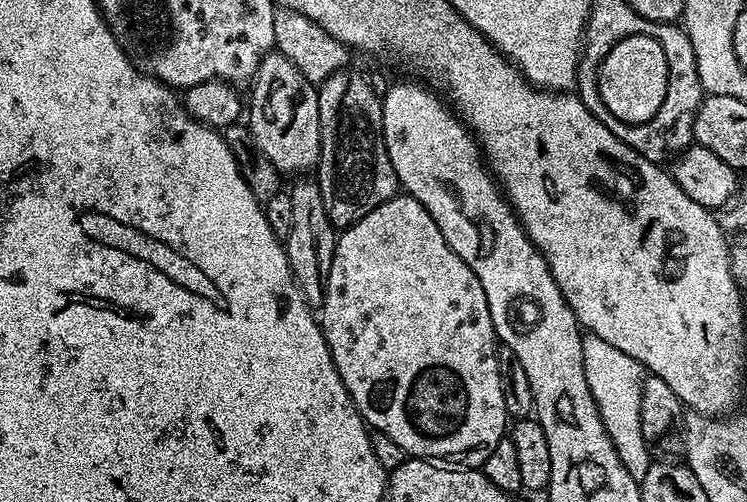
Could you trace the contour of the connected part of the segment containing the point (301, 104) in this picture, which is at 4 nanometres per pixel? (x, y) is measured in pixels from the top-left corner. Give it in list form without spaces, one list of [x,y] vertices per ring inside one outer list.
[[[273,50],[267,52],[265,56],[262,58],[262,62],[258,66],[258,70],[252,76],[250,81],[250,89],[252,88],[252,94],[250,98],[248,97],[248,115],[250,114],[250,118],[248,118],[248,125],[251,130],[252,140],[257,143],[258,148],[262,150],[264,154],[266,154],[266,158],[269,158],[270,162],[272,162],[276,169],[278,169],[281,174],[288,175],[292,172],[300,172],[296,174],[302,174],[302,172],[309,168],[313,169],[318,163],[320,158],[320,150],[321,150],[321,122],[320,122],[320,111],[318,110],[318,88],[315,83],[312,83],[303,76],[302,72],[298,70],[298,67],[294,66],[294,63],[290,62],[289,58],[283,56],[277,50]]]

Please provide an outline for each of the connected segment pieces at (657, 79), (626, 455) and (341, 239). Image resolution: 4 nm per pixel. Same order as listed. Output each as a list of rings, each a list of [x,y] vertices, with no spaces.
[[[628,35],[616,43],[599,66],[599,96],[610,114],[640,125],[661,109],[669,86],[669,67],[661,44],[650,35]]]
[[[588,334],[582,342],[582,370],[590,385],[590,394],[594,394],[602,426],[606,426],[610,442],[614,442],[614,450],[618,450],[618,458],[622,458],[622,464],[626,470],[630,470],[635,480],[642,479],[654,462],[653,453],[649,452],[642,434],[642,398],[646,379],[644,365],[630,358],[630,354],[610,346],[610,342],[605,342],[603,338]]]
[[[397,194],[382,202],[366,218],[354,222],[343,229],[336,237],[334,258],[330,262],[330,274],[324,287],[324,302],[319,305],[318,319],[324,330],[324,337],[332,355],[334,366],[354,402],[360,416],[369,429],[387,434],[398,446],[402,446],[405,457],[433,462],[447,462],[461,468],[479,469],[490,458],[494,446],[505,439],[510,417],[506,410],[504,387],[500,381],[500,352],[494,322],[490,318],[490,306],[486,302],[486,293],[482,290],[482,282],[474,278],[474,270],[450,250],[446,238],[442,238],[442,230],[438,230],[438,222],[430,218],[426,206],[407,194]]]

